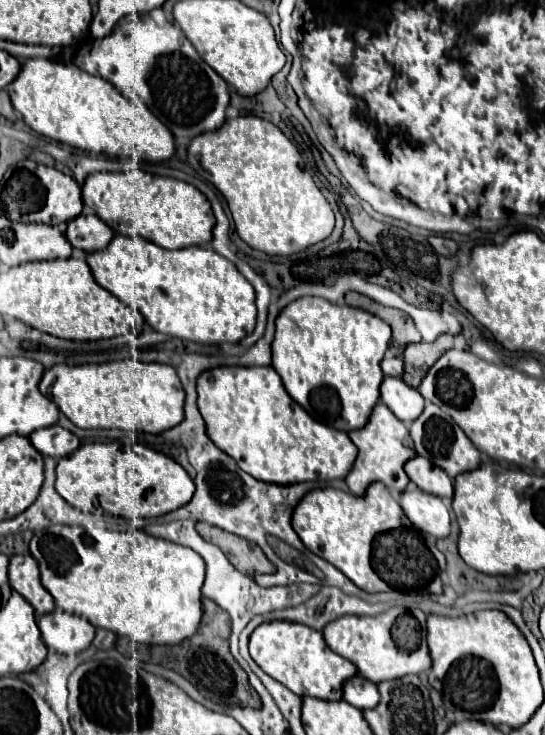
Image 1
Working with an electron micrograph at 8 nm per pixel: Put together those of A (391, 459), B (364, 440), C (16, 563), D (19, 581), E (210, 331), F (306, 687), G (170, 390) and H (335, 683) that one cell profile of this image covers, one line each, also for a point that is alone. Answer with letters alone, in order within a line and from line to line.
A B
C D
E
F H
G

